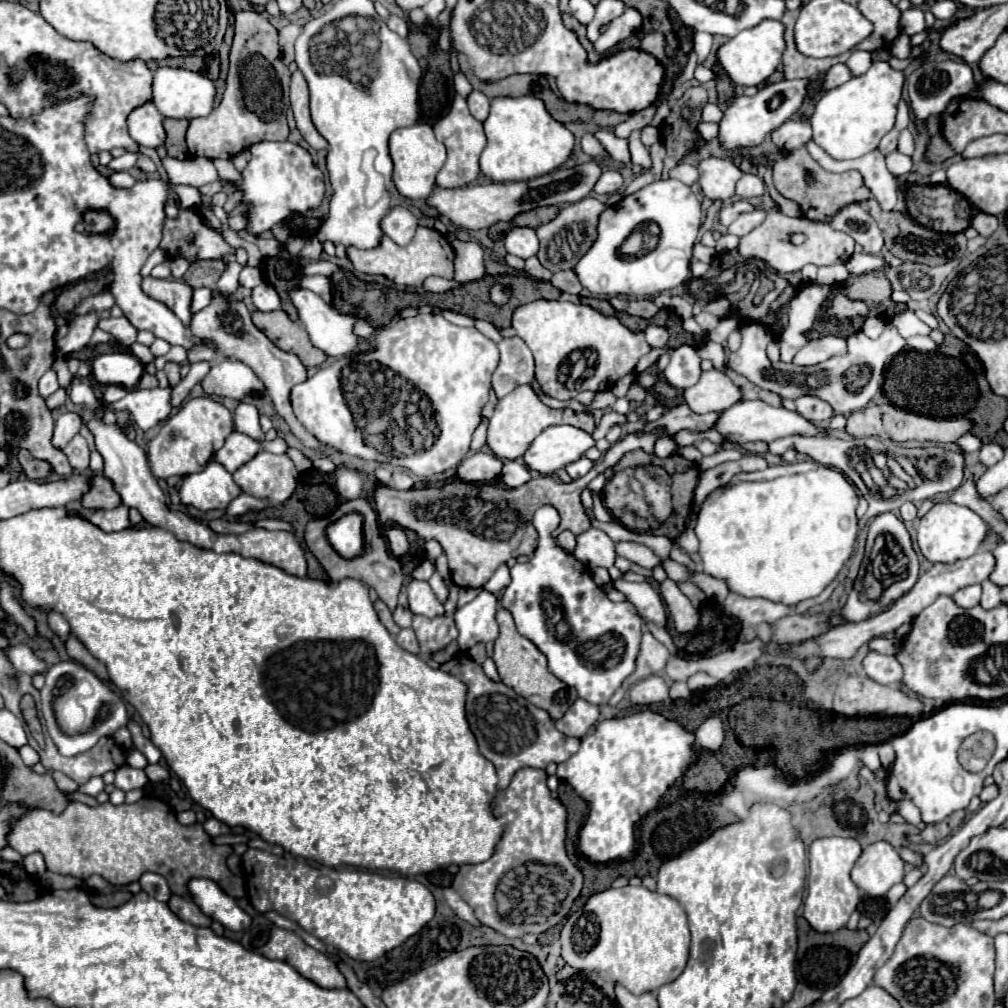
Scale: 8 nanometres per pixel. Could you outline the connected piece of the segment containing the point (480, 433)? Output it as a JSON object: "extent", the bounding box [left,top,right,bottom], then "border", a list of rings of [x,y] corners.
{"extent":[472,421,486,453],"border":[[[486,421],[476,429],[474,433],[474,439],[472,439],[472,451],[478,453],[482,447],[486,445]]]}

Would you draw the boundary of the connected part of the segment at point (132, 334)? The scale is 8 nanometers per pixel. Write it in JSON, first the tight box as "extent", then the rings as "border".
{"extent":[98,317,136,347],"border":[[[108,317],[108,319],[100,319],[98,323],[100,329],[108,331],[112,337],[116,337],[118,343],[130,347],[134,341],[136,341],[136,327],[126,319],[126,317],[120,317],[120,319],[114,319],[114,317]]]}

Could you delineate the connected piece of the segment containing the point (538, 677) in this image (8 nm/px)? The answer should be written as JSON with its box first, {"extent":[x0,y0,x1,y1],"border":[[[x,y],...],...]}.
{"extent":[492,607,578,721],"border":[[[500,607],[498,613],[496,613],[496,621],[500,625],[500,635],[494,641],[494,655],[492,655],[492,659],[494,659],[496,667],[498,667],[498,675],[500,675],[502,683],[512,687],[518,695],[526,697],[526,701],[530,701],[532,705],[538,705],[540,709],[546,709],[550,713],[550,717],[556,721],[578,699],[576,691],[572,687],[568,687],[566,683],[562,683],[558,677],[554,677],[548,671],[546,657],[536,649],[534,643],[530,643],[526,637],[522,637],[516,631],[514,619],[512,619],[508,609]]]}

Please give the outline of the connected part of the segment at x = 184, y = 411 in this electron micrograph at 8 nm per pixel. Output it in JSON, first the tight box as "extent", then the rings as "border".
{"extent":[146,397,234,479],"border":[[[208,397],[190,399],[184,403],[154,435],[148,443],[146,459],[150,465],[150,471],[156,479],[168,479],[168,477],[186,477],[192,473],[200,473],[216,455],[216,451],[224,445],[226,437],[234,431],[234,419],[232,413],[222,405]]]}

